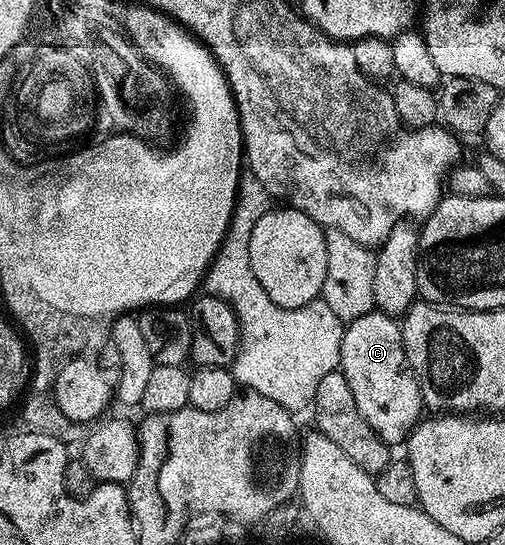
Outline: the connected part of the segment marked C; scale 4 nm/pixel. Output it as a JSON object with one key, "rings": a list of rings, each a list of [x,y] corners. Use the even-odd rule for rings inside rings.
{"rings":[[[373,311],[362,315],[358,319],[347,322],[342,335],[342,351],[340,352],[339,372],[346,375],[346,383],[350,383],[350,392],[354,395],[354,403],[374,427],[374,431],[380,436],[389,447],[396,447],[396,444],[407,442],[412,428],[422,420],[422,412],[425,408],[424,400],[420,394],[420,385],[412,370],[408,368],[408,363],[404,355],[404,340],[402,340],[401,322],[393,314]]]}

